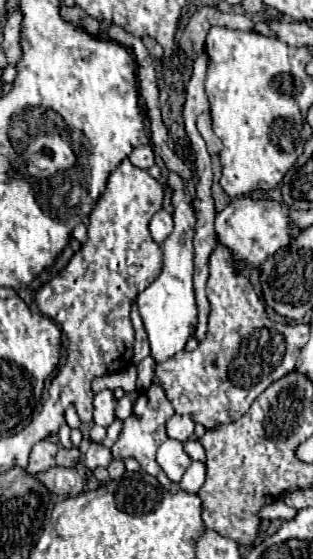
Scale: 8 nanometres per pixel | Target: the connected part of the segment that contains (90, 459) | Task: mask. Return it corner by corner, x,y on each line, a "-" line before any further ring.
93,442
93,444
89,446
85,458
83,458
83,464
85,464
89,470
93,470
93,468
97,468
97,466
107,466
111,460
113,460
111,448

